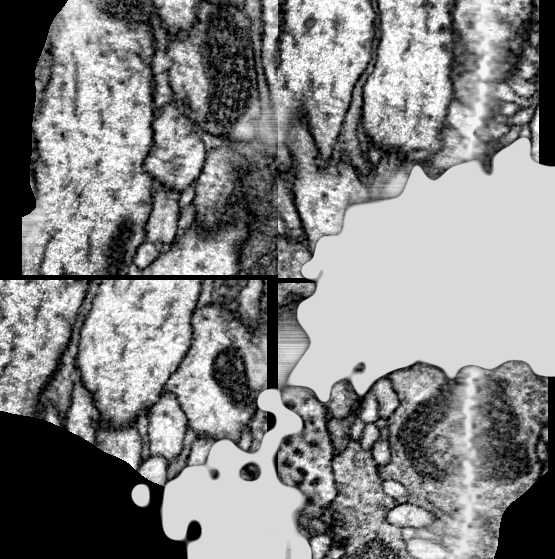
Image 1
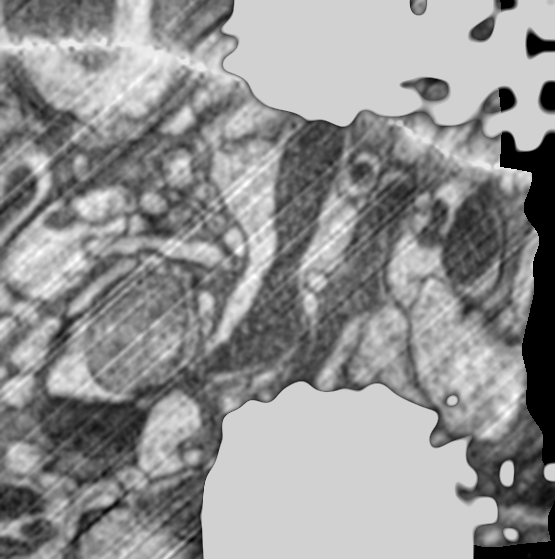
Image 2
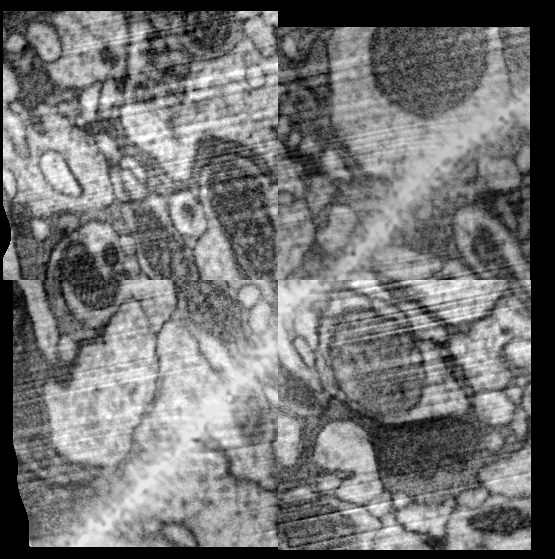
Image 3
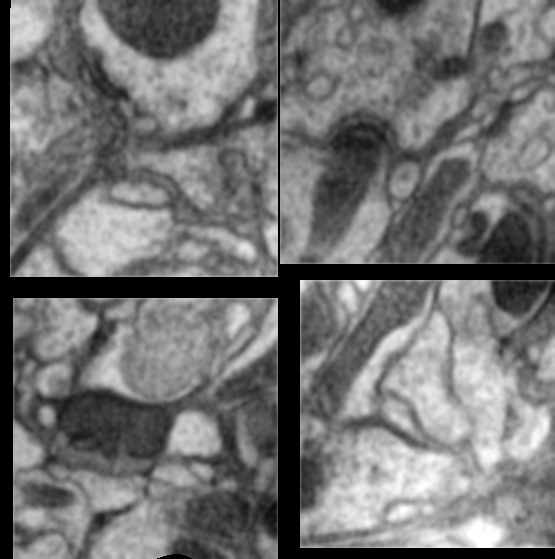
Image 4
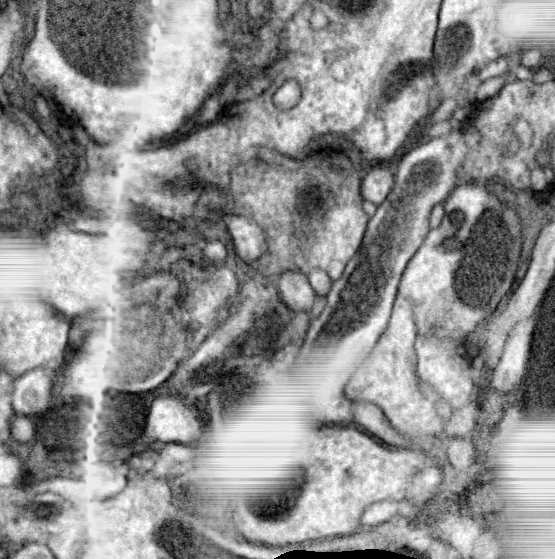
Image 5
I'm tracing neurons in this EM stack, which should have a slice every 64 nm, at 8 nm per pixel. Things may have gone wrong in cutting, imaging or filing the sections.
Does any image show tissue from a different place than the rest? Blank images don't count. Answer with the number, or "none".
1

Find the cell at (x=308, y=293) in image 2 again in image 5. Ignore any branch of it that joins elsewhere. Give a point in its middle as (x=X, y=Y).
(x=295, y=290)

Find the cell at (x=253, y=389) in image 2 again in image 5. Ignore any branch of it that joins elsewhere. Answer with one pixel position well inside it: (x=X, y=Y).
(x=286, y=357)

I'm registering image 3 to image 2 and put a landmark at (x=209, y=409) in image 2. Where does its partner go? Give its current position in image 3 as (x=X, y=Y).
(x=308, y=436)

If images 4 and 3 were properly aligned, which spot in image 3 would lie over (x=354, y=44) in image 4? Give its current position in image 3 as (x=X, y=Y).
(x=247, y=84)

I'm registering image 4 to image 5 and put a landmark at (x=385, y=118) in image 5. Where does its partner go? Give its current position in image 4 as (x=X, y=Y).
(x=416, y=115)

